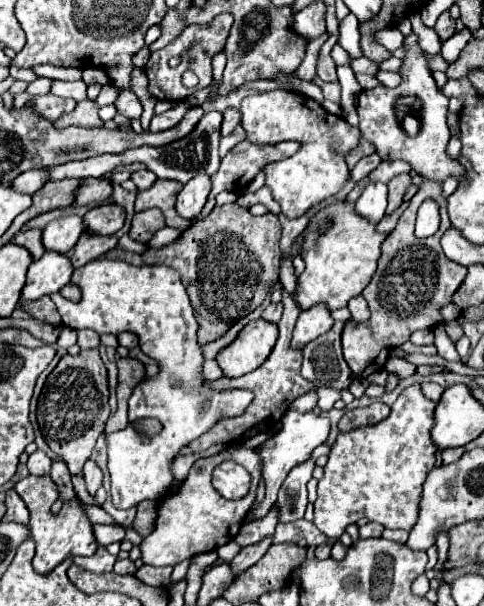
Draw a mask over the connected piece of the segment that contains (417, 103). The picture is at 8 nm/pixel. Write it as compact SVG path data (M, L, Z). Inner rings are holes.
M414 31L404 37L404 59L400 67L400 85L394 89L364 89L358 95L358 117L360 117L360 133L376 147L376 153L388 161L388 159L404 159L406 163L412 165L416 173L420 173L426 179L440 181L448 175L454 175L458 181L464 175L464 169L458 161L452 161L446 155L446 145L450 139L450 131L446 125L446 115L448 115L448 97L438 91L436 81L430 73L428 61L424 51L418 47L418 35ZM402 115L412 115L420 129L416 135L408 135L404 131L404 119Z

